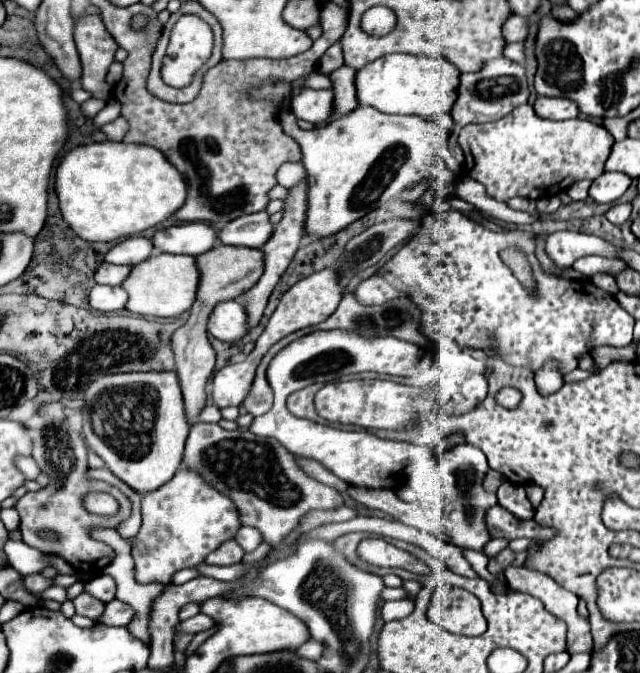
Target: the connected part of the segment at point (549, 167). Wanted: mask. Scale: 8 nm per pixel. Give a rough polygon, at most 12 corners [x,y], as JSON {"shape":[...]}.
{"shape":[[524,104],[460,128],[466,174],[492,198],[598,178],[614,138]]}

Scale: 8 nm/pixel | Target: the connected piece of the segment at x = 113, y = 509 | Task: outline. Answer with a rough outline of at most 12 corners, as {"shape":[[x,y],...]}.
{"shape":[[92,492],[84,506],[102,516],[118,512],[118,502],[108,494]]}

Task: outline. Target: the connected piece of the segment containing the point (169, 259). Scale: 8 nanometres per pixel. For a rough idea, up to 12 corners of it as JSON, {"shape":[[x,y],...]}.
{"shape":[[150,256],[122,284],[126,310],[180,316],[196,300],[194,256]]}

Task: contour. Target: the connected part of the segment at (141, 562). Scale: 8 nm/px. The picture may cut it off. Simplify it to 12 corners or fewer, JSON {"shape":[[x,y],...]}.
{"shape":[[194,468],[142,498],[136,582],[170,584],[242,526]]}

